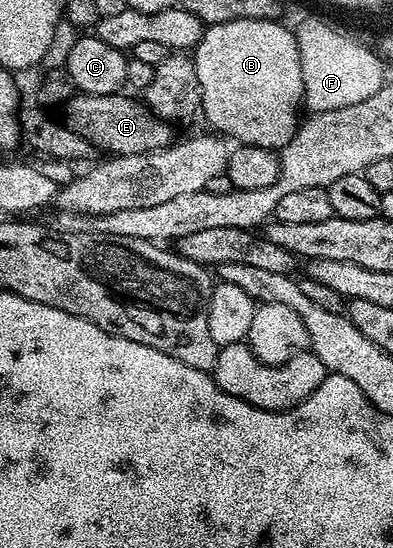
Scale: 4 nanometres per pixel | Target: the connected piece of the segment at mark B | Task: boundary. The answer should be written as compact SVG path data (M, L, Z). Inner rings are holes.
M253 18L218 22L205 29L194 51L202 118L204 114L213 131L229 139L237 138L235 141L245 146L279 151L296 135L296 128L302 121L304 88L299 48L295 33L291 29L288 31L282 23L280 20L271 22Z

